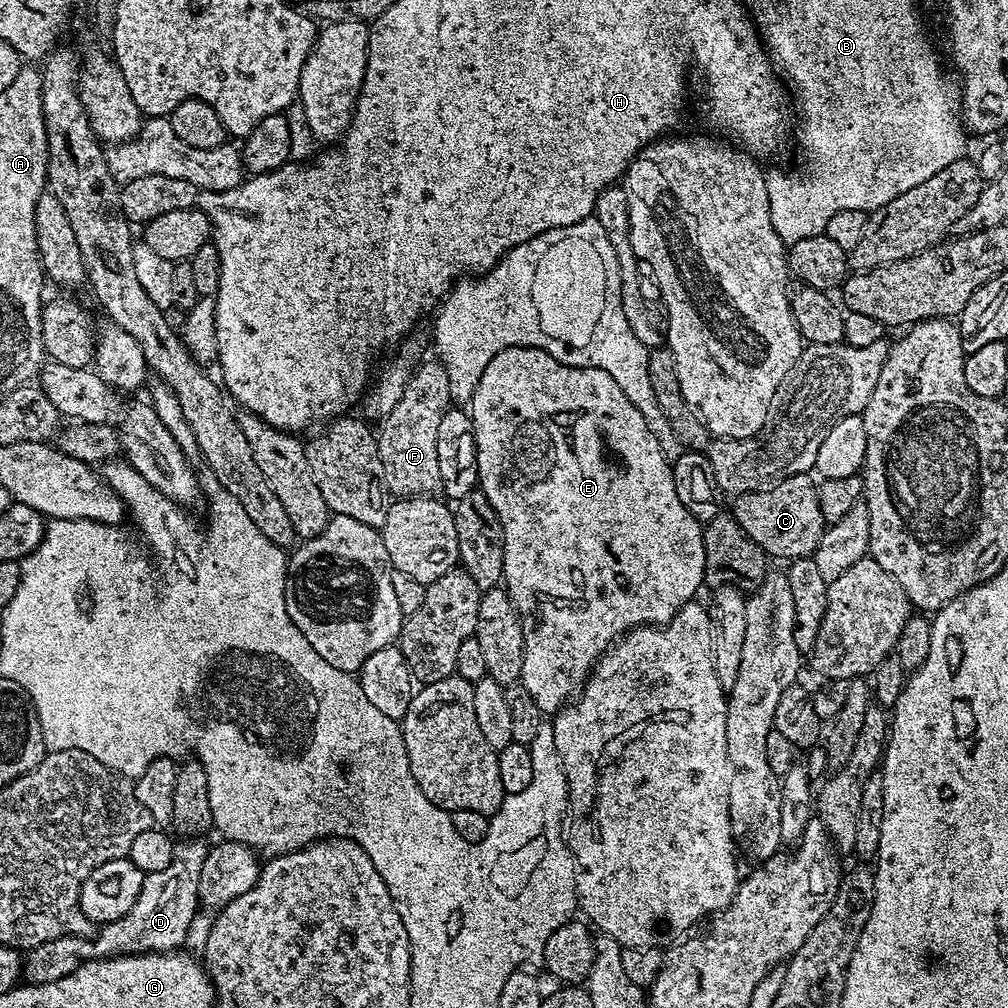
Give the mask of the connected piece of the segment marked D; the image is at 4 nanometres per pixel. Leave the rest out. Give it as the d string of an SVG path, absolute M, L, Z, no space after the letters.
M200 838L179 841L178 854L173 855L166 870L149 872L142 882L138 900L122 918L103 925L91 938L63 936L37 948L27 949L22 960L22 976L29 985L46 986L70 974L85 960L106 960L109 956L138 956L146 952L175 952L188 936L198 909L198 874L206 862L209 845Z

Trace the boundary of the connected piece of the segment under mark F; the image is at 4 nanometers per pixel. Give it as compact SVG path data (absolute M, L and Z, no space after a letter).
M431 358L417 363L412 377L398 398L398 406L379 425L376 445L378 458L382 458L383 482L393 497L422 496L436 494L442 489L442 473L438 471L438 426L442 414L452 404L450 382L439 359Z

